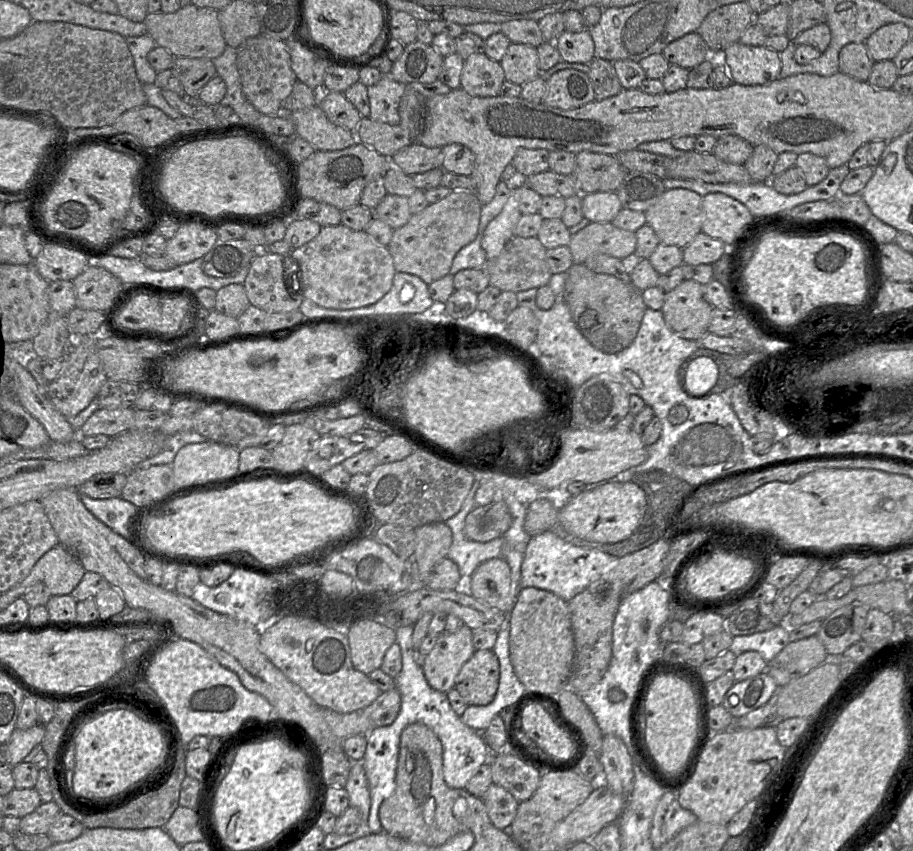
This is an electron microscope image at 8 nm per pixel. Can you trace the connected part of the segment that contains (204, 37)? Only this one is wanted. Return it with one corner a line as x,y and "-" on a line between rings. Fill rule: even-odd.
192,3
181,7
174,13
148,13
144,23
147,34
150,35
157,46
168,50
175,58
205,58
214,60
222,55
227,43
222,34
218,20
218,10
207,7
197,7

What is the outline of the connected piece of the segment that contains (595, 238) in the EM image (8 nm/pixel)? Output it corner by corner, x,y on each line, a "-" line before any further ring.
591,222
572,235
569,249
574,263
584,264
593,254
606,254
622,260
635,252
636,243
635,232
620,229
612,222

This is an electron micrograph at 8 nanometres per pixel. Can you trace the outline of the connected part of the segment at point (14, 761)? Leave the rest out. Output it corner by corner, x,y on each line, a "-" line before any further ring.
38,723
26,730
14,729
5,743
7,765
13,767
23,762
31,750
42,742
45,735
45,725

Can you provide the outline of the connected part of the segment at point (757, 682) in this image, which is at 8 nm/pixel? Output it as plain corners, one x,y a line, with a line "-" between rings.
765,672
741,682
727,691
722,706
738,719
765,705
778,691
774,679

